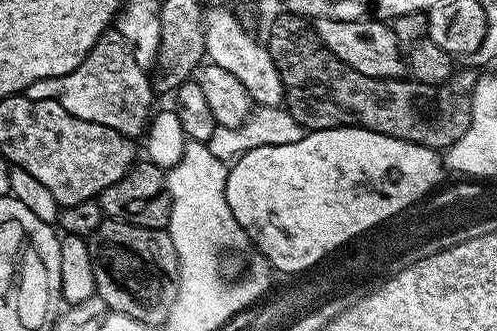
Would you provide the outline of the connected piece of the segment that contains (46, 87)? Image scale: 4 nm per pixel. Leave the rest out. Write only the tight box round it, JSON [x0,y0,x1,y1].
[25,29,153,137]

